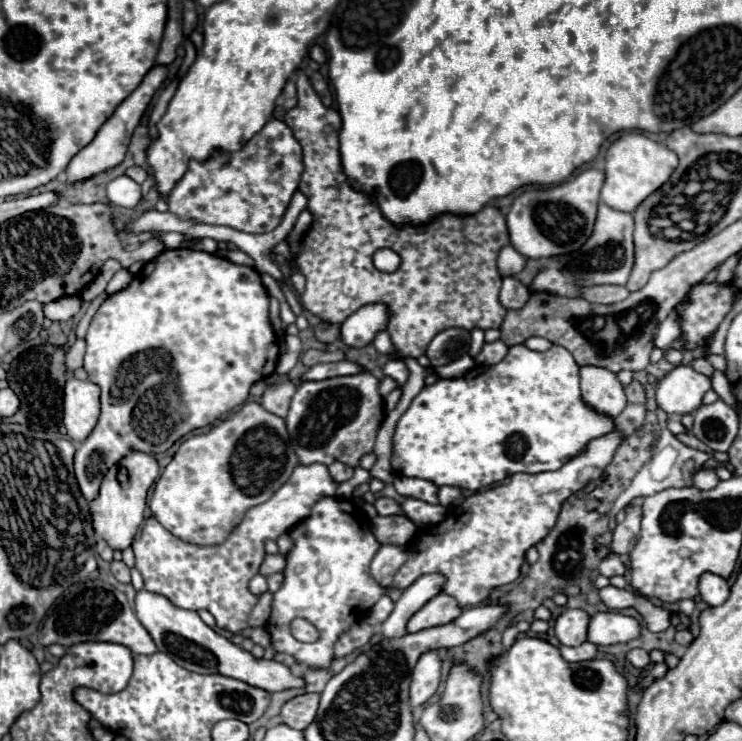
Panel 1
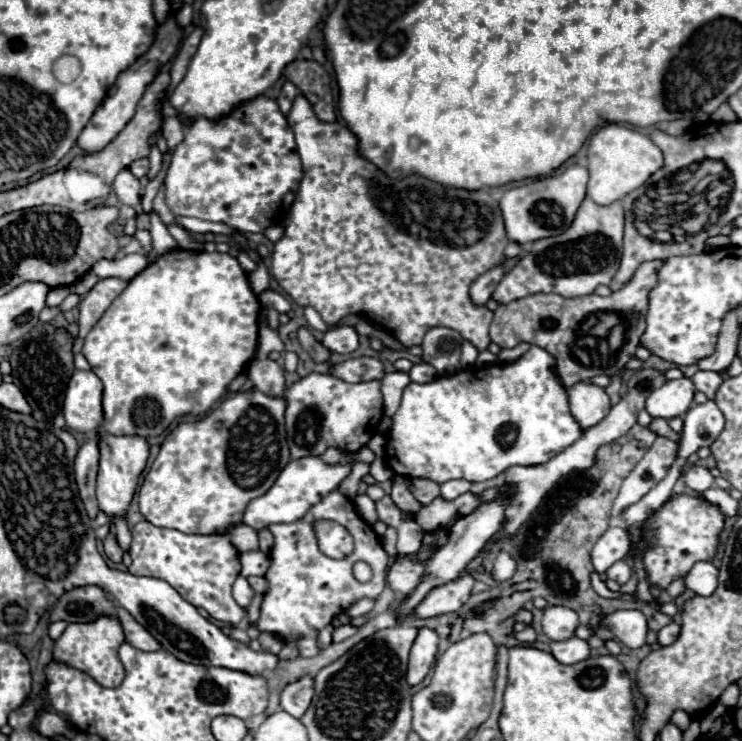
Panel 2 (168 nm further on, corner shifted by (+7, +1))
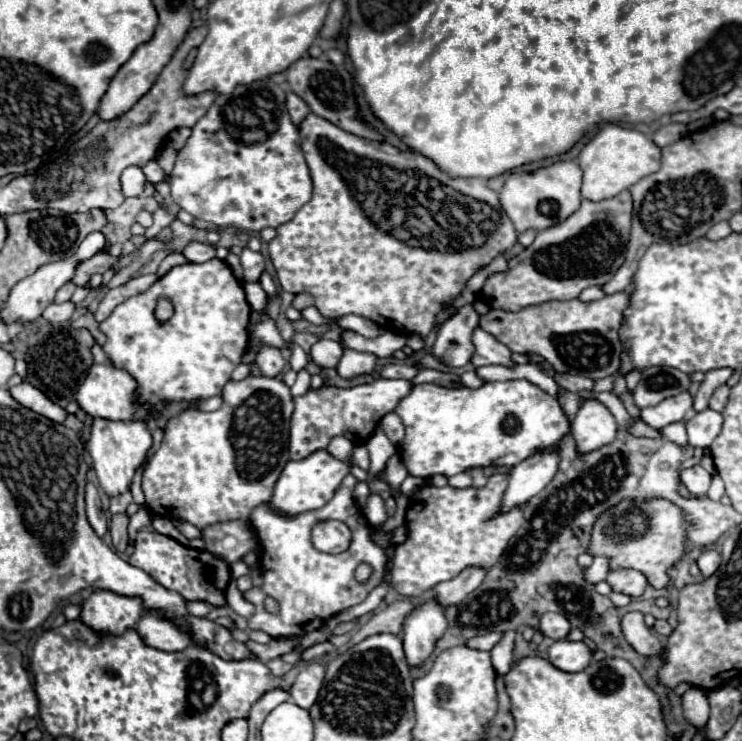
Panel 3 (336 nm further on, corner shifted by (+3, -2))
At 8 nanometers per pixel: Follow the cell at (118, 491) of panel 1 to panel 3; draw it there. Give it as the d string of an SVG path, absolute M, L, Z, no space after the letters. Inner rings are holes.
M100 417L94 419L88 439L88 453L92 457L98 483L108 497L120 495L130 487L134 471L144 463L150 445L152 445L152 435L144 421L110 421Z

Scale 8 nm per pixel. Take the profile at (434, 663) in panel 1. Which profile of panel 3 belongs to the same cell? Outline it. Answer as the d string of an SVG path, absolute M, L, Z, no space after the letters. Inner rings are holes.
M436 599L422 601L404 619L402 643L408 665L420 665L434 651L436 641L446 631L444 607Z

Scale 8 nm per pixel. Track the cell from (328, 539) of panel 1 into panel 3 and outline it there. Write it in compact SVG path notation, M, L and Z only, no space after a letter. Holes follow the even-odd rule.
M348 473L334 497L324 507L294 517L272 513L268 503L262 503L252 511L250 523L262 547L260 571L264 581L260 587L252 587L250 591L242 593L242 597L256 607L254 617L248 621L250 629L262 629L270 637L302 637L310 631L320 629L332 615L338 615L340 611L362 603L366 595L382 581L386 555L380 547L376 547L370 541L368 521L354 501L356 483L358 479L352 473ZM326 519L338 519L346 523L352 531L350 547L338 555L322 553L312 545L312 527ZM360 563L368 563L374 569L374 575L364 583L356 581L354 577L354 571ZM268 595L278 601L278 615L270 615L268 611L264 611L264 599Z

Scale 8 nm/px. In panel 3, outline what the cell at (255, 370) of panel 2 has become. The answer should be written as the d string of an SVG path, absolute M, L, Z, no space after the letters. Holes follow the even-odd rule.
M260 345L254 363L260 367L262 375L266 375L266 377L276 377L282 371L282 367L286 365L280 349L270 347L270 345Z

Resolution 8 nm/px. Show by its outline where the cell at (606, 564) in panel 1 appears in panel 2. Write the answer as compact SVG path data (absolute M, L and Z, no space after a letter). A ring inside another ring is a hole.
M620 560L620 562L614 562L614 564L606 570L606 576L608 576L610 580L616 580L618 584L624 584L624 582L628 582L628 578L632 576L632 568L630 568L624 560Z

